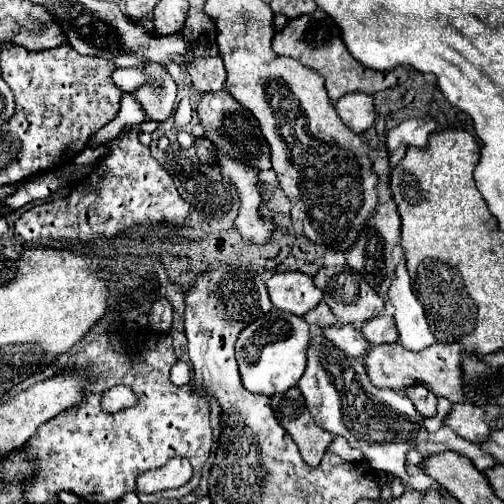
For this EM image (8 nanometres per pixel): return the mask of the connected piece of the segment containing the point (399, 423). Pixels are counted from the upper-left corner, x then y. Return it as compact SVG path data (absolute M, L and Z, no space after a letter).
M311 326L311 342L307 348L307 368L297 388L301 390L305 398L305 406L315 418L315 424L319 424L319 428L335 436L345 436L349 446L361 450L361 454L367 458L373 470L393 472L395 476L401 478L405 490L411 488L409 476L405 472L405 454L411 448L417 448L424 458L431 452L455 450L467 456L473 462L473 466L481 472L497 466L493 456L483 452L477 444L463 440L461 436L455 436L455 432L451 432L451 428L447 426L441 426L437 434L427 434L419 412L415 418L415 406L411 404L411 400L407 396L397 394L395 390L375 388L369 382L359 358L347 356L345 352L339 352L331 342L323 340L319 326Z

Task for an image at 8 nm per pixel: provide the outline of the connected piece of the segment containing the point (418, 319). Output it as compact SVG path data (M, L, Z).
M405 262L395 268L395 280L389 288L389 300L395 306L393 318L397 326L397 344L409 350L423 350L429 348L429 344L437 344L437 338L429 330L423 306L411 290Z

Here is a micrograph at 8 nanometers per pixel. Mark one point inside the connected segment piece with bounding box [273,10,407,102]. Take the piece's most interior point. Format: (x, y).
(315, 40)

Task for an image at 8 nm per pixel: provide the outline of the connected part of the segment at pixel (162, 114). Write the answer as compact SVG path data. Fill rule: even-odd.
M147 64L145 72L147 72L149 82L141 86L139 90L135 90L133 96L139 100L139 104L143 106L143 110L147 112L151 120L163 122L169 118L173 110L177 86L163 66Z

